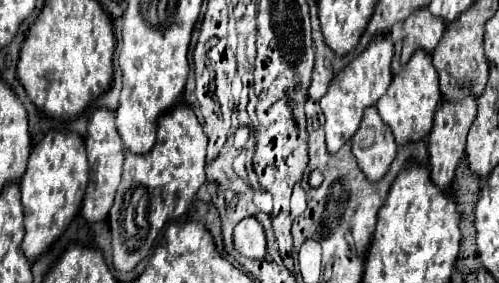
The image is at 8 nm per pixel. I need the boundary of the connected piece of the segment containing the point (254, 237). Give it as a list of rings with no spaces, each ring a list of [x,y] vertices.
[[[243,218],[235,226],[233,242],[235,242],[235,248],[241,252],[241,256],[245,256],[245,258],[261,260],[267,252],[265,230],[263,230],[261,222],[255,218]]]

